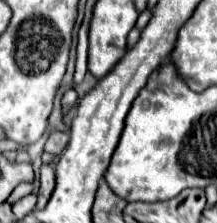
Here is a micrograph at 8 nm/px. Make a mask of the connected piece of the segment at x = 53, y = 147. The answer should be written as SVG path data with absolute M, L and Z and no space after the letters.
M61 130L51 132L51 136L47 138L47 144L45 144L45 152L49 152L49 154L61 154L65 150L67 142L69 142L69 134L67 132L61 132Z

